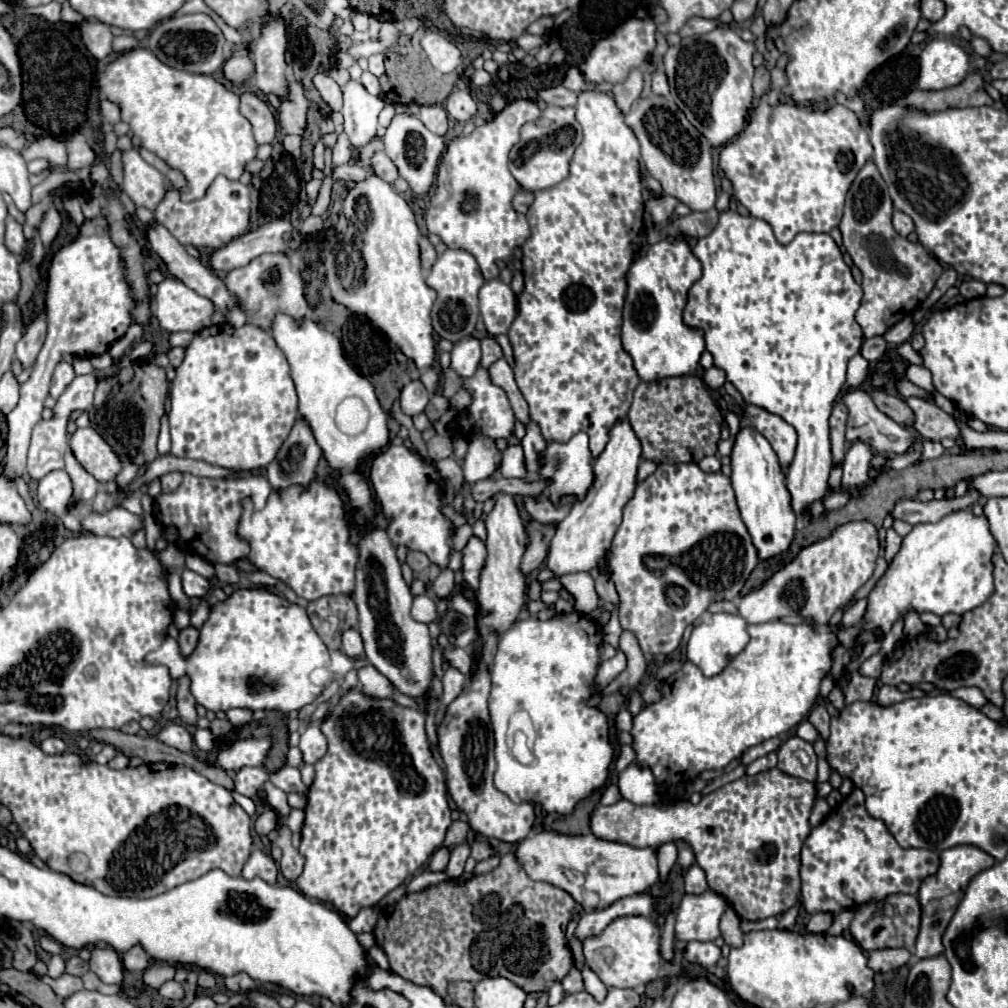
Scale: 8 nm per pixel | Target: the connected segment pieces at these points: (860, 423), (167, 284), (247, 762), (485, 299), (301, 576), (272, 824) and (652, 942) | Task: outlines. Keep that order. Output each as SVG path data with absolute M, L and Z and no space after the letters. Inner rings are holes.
M850 389L844 395L844 403L850 411L846 443L864 437L872 441L874 449L884 455L902 455L914 445L914 433L896 421L890 421L862 389Z
M166 277L156 291L156 319L168 333L200 331L210 325L212 301L194 293L182 281Z
M238 739L230 747L216 755L216 763L226 771L240 771L242 767L266 769L266 757L270 751L268 739Z
M502 279L486 281L480 289L480 313L486 331L492 337L506 335L514 317L518 315L518 301L510 285L506 285Z
M314 479L308 489L272 491L262 511L254 511L246 499L238 535L250 541L250 561L258 569L284 581L306 601L314 601L324 595L352 593L354 589L358 547L348 541L348 525L346 505L338 491Z
M266 809L256 821L254 821L254 831L258 835L270 835L278 827L278 813L274 809Z
M620 917L612 921L598 937L584 941L584 957L604 985L634 989L654 981L662 973L660 935L660 927L650 917Z

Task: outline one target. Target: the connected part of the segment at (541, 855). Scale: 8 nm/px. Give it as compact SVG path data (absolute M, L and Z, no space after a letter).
M538 833L514 845L514 851L534 881L546 881L568 891L584 911L604 909L622 897L644 893L658 883L658 861L652 849L634 849L630 845L602 841L592 833L580 837Z

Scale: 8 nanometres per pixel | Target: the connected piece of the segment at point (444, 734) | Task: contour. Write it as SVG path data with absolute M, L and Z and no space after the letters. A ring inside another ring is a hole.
M480 667L464 685L462 693L446 707L444 719L436 725L438 749L444 761L446 787L460 811L468 815L472 829L480 833L478 839L496 837L500 841L516 843L528 835L534 823L534 807L530 801L514 803L508 795L498 791L492 783L496 769L494 761L494 727L490 725L490 671Z

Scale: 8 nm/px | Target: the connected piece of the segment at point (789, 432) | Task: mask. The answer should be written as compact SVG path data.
M729 381L724 384L724 389L743 409L742 425L750 425L750 427L758 429L770 441L774 451L778 453L782 467L788 469L788 465L792 463L792 457L794 457L794 449L796 449L794 427L788 425L786 421L782 421L778 415L772 415L772 413L744 401L739 391Z

